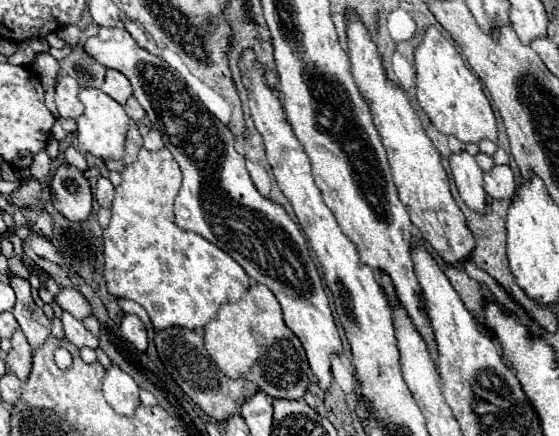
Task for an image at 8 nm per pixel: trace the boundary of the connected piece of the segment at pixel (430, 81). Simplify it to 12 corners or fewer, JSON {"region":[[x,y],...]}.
{"region":[[429,26],[417,100],[439,132],[497,140],[483,84]]}

